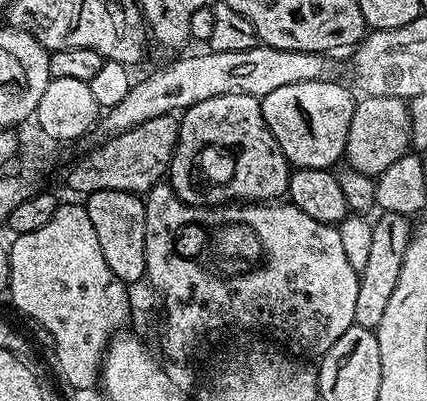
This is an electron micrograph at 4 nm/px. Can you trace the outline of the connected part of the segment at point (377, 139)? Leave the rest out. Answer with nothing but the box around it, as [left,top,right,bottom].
[345,96,411,178]

